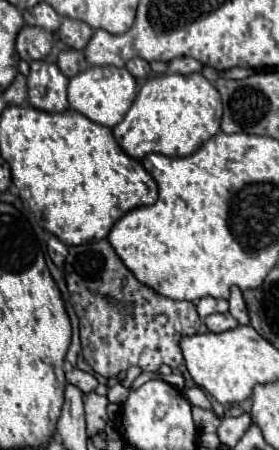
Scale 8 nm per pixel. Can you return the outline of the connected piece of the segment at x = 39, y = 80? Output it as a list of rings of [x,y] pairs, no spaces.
[[[31,62],[31,72],[27,76],[29,102],[37,110],[63,112],[69,108],[67,102],[69,78],[61,74],[57,64],[51,62]]]

